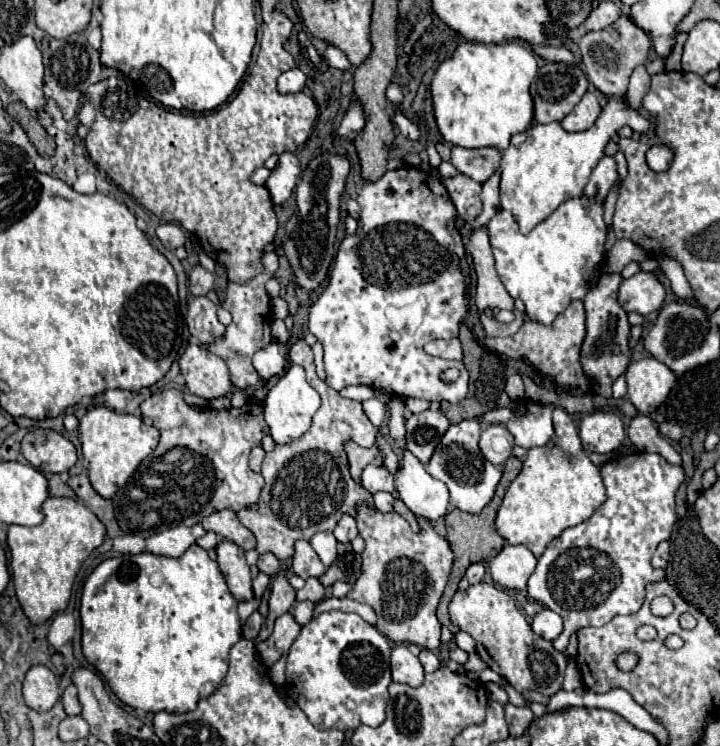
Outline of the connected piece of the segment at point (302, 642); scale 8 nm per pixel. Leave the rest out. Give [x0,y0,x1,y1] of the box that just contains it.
[286,612,390,730]

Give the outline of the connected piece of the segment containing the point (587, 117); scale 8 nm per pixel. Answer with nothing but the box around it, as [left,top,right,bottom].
[560,92,600,132]

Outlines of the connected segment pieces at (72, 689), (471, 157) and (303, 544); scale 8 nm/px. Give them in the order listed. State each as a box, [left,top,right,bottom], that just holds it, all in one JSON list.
[[62,684,82,716],[452,146,500,184],[292,540,326,578]]

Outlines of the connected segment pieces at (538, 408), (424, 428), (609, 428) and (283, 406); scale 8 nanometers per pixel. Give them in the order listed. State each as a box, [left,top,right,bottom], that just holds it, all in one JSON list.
[[506,400,552,450],[404,410,450,464],[580,410,626,454],[264,364,320,446]]

